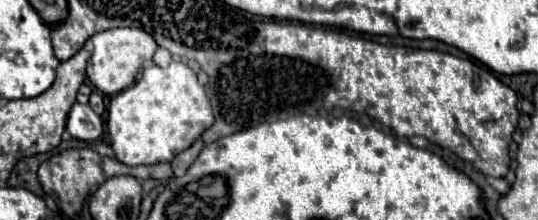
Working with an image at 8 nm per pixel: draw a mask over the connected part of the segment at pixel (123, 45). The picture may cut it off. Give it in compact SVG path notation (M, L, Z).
M120 27L100 31L92 37L92 57L86 65L86 75L98 91L104 95L116 95L134 83L140 67L144 65L144 57L152 57L156 47L156 41L142 29Z

